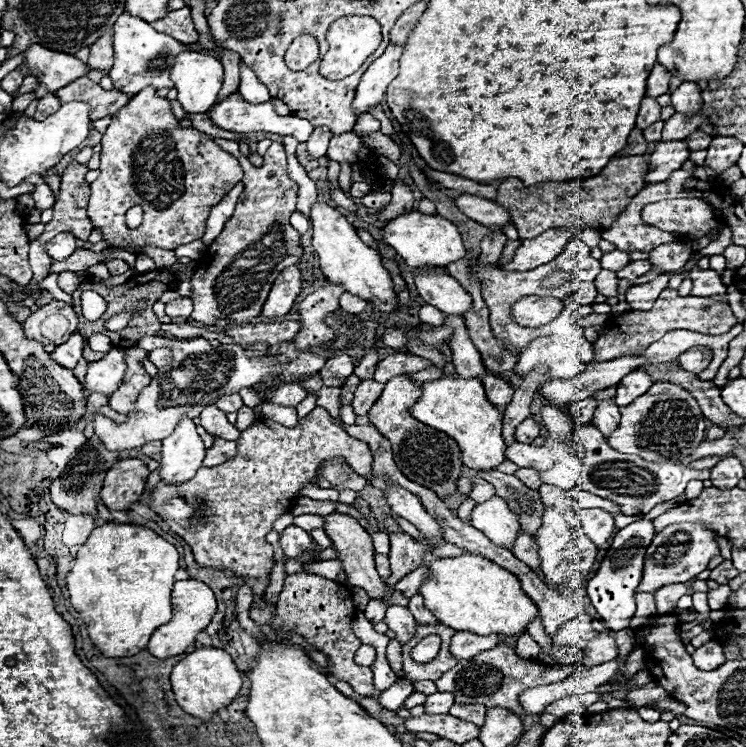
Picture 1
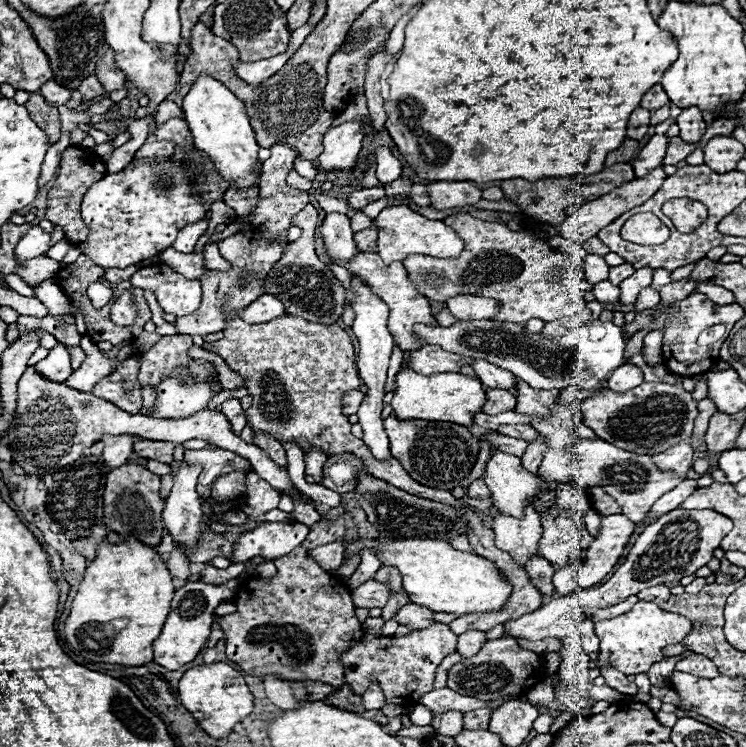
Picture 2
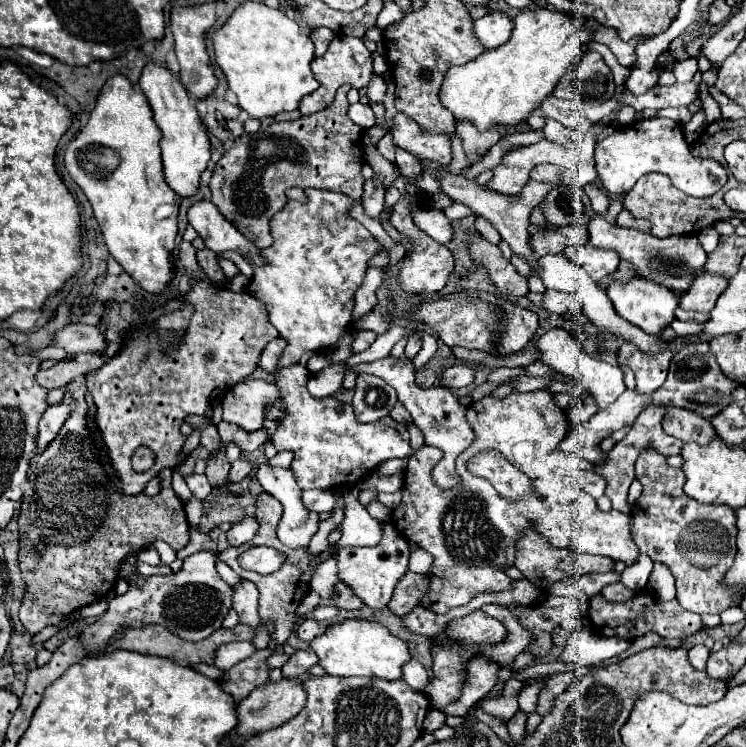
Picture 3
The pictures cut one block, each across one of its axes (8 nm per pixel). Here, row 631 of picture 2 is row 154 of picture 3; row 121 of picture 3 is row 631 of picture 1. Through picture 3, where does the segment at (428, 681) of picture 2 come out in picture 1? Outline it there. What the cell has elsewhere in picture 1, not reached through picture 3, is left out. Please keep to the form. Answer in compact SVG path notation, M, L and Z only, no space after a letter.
M388 606L386 610L386 618L384 622L390 626L392 632L396 632L398 642L408 642L414 636L414 628L416 628L416 620L412 618L412 614L408 612L408 608L402 606Z

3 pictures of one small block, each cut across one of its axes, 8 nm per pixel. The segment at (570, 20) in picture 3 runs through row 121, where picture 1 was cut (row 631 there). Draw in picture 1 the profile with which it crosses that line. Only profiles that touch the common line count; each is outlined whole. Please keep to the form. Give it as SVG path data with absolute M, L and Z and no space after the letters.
M464 554L460 558L436 558L428 566L432 570L430 580L420 588L424 606L440 624L456 632L468 630L478 636L516 636L526 632L528 624L538 616L538 608L520 588L520 580L482 556Z

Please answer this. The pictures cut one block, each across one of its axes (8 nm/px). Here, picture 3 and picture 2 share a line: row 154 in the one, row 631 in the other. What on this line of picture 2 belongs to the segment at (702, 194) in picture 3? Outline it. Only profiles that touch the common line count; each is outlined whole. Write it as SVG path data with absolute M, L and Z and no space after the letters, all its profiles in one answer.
M638 600L630 612L610 618L610 620L600 620L594 624L594 628L596 628L596 636L600 638L598 660L594 662L596 668L614 666L626 676L630 674L636 676L636 674L646 672L654 662L664 660L662 648L672 642L682 642L694 628L694 624L688 618L682 618L680 614L660 610L658 604L654 602Z

